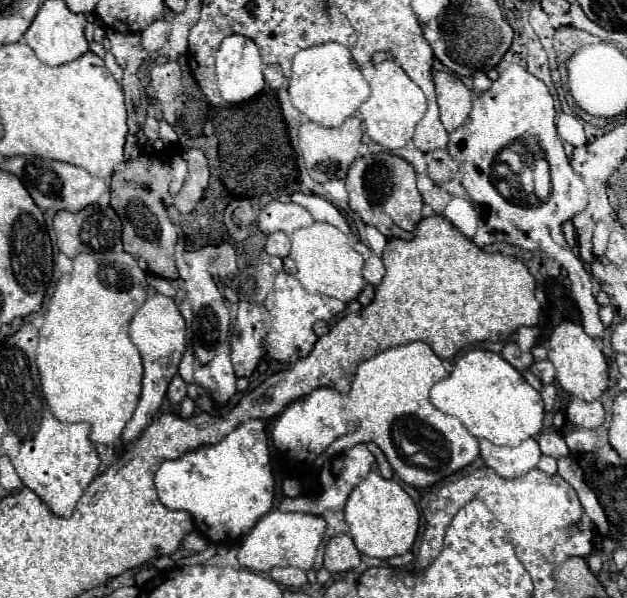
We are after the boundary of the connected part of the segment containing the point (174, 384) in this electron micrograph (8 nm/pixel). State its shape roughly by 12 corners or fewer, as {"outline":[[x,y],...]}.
{"outline":[[179,374],[171,378],[167,398],[179,404],[185,398],[185,382]]}

